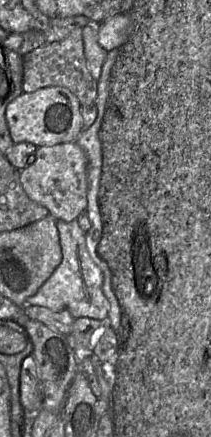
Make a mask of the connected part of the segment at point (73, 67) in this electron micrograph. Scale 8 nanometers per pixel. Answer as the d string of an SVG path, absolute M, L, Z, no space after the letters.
M82 28L72 30L61 41L46 43L23 55L23 92L30 93L51 86L69 89L78 98L81 105L95 104L97 82L92 78L85 60Z

